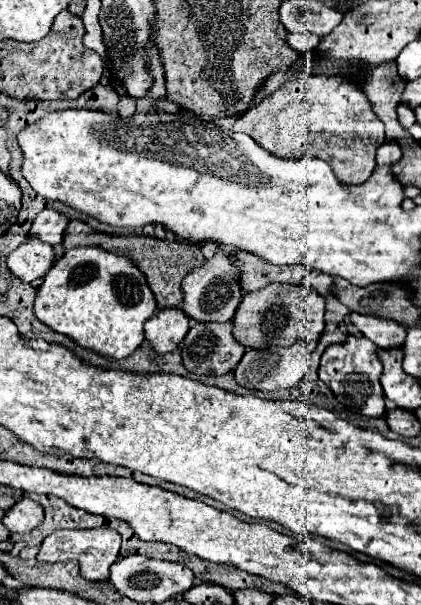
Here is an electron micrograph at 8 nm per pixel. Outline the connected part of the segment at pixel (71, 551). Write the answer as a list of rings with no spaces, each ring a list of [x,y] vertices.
[[[111,528],[57,530],[43,540],[41,550],[37,554],[37,560],[48,563],[77,560],[81,564],[81,576],[83,578],[87,578],[87,580],[109,580],[109,568],[119,556],[119,546],[121,546],[121,536]]]

